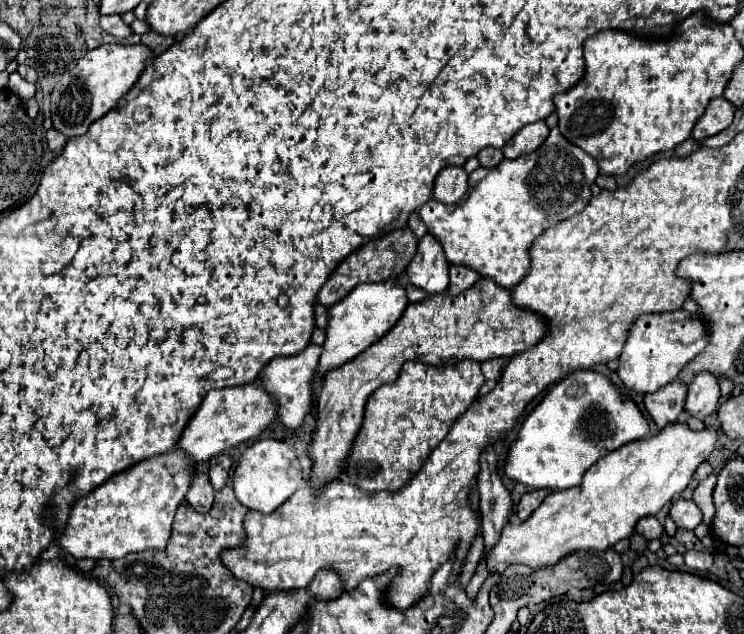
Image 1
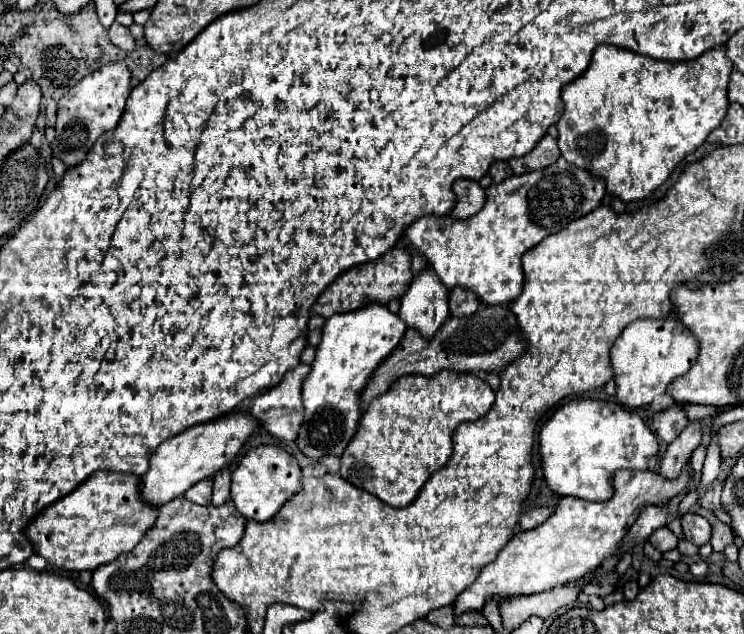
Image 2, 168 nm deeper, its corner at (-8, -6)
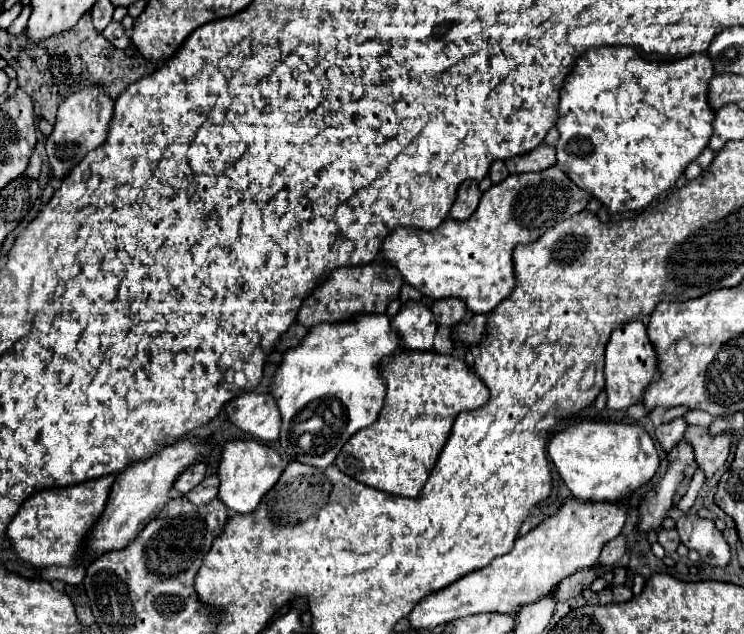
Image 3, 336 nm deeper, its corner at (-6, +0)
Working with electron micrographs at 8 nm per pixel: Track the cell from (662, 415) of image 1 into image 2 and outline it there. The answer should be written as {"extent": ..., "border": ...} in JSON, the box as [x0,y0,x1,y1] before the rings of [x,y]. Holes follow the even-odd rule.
{"extent":[652,403,688,443],"border":[[[674,403],[654,413],[654,419],[652,419],[652,427],[656,435],[666,443],[672,443],[680,435],[680,431],[686,427],[686,423],[688,423],[688,417],[682,403]]]}

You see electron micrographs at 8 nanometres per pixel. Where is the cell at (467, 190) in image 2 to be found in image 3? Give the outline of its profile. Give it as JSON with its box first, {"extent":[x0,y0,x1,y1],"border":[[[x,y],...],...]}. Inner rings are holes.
{"extent":[450,181,482,221],"border":[[[464,181],[458,187],[458,195],[456,195],[456,201],[450,209],[450,217],[458,219],[458,221],[468,219],[476,211],[476,207],[480,203],[480,197],[482,197],[482,191],[478,189],[478,183]]]}

